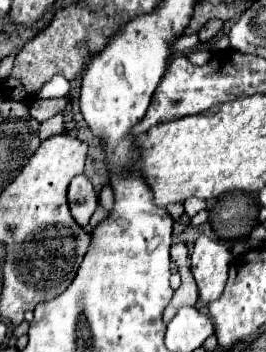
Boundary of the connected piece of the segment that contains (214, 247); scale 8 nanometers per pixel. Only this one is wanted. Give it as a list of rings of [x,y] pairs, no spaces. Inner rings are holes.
[[[203,234],[197,238],[191,254],[191,272],[199,286],[199,304],[207,306],[207,302],[221,296],[231,258],[231,250],[221,242]]]

